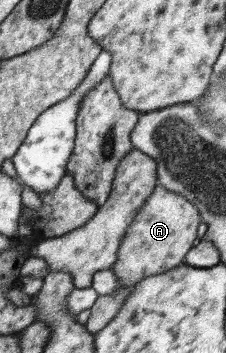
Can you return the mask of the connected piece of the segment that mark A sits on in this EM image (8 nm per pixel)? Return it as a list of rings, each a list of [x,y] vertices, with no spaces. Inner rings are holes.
[[[156,186],[141,211],[135,215],[135,221],[129,225],[117,251],[117,262],[110,269],[118,278],[118,291],[111,296],[100,296],[90,307],[89,319],[84,324],[85,330],[95,335],[110,323],[123,306],[124,299],[128,298],[132,287],[141,279],[184,264],[187,252],[197,239],[197,227],[201,222],[199,210],[186,197],[163,186]]]

